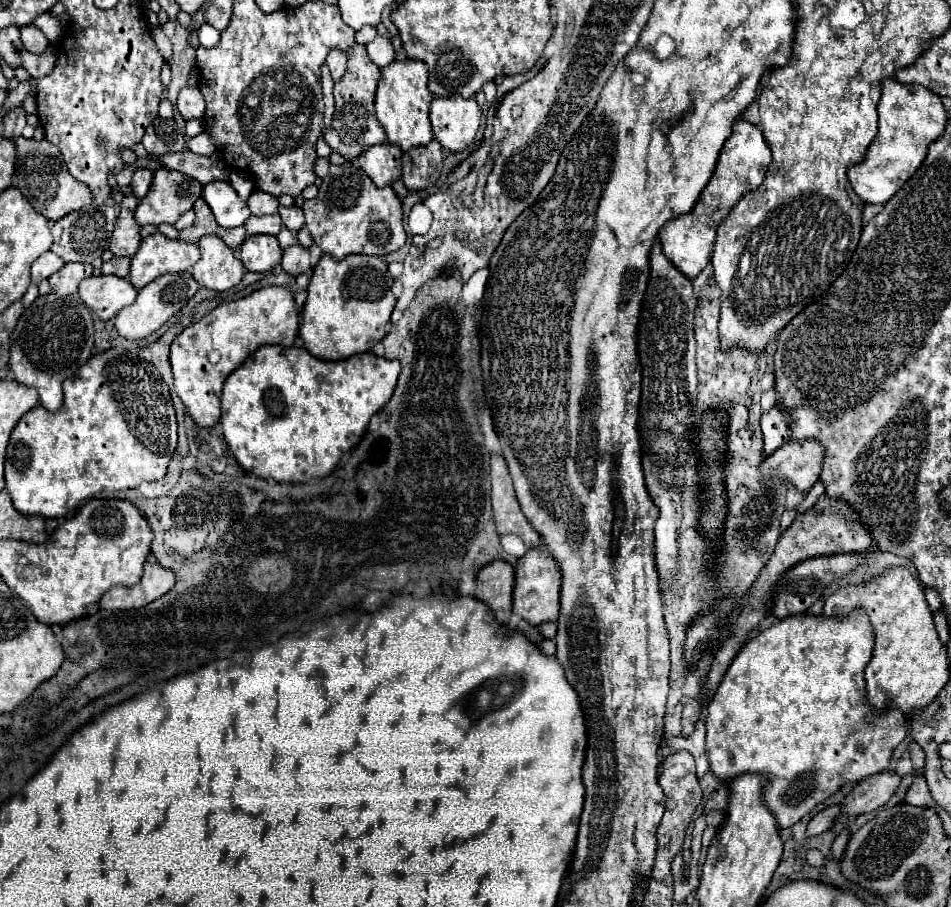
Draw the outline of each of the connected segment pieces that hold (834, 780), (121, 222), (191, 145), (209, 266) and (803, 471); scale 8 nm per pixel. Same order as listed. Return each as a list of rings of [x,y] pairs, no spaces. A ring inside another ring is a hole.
[[[853,610],[843,620],[825,618],[823,614],[783,618],[761,630],[739,650],[707,706],[711,770],[723,784],[743,772],[765,774],[769,786],[763,798],[781,828],[791,828],[843,784],[859,784],[867,776],[887,770],[893,750],[907,734],[907,718],[893,706],[873,718],[863,678],[863,670],[873,656],[873,638],[873,626],[865,610]]]
[[[133,194],[125,196],[121,202],[121,214],[117,218],[117,226],[111,234],[109,250],[115,256],[133,256],[139,248],[141,236],[139,236],[139,224],[133,218],[133,212],[137,208],[137,198]]]
[[[203,130],[199,136],[189,138],[189,142],[187,142],[187,150],[191,150],[193,154],[211,156],[211,154],[215,152],[215,146],[213,146],[213,142],[211,142],[211,138],[209,138],[209,132]]]
[[[205,236],[197,242],[201,250],[199,262],[191,268],[193,278],[209,290],[229,290],[237,286],[245,274],[243,262],[217,236]]]
[[[819,440],[787,442],[761,464],[761,474],[767,476],[769,472],[781,472],[797,490],[807,492],[821,476],[823,456],[825,446]]]

